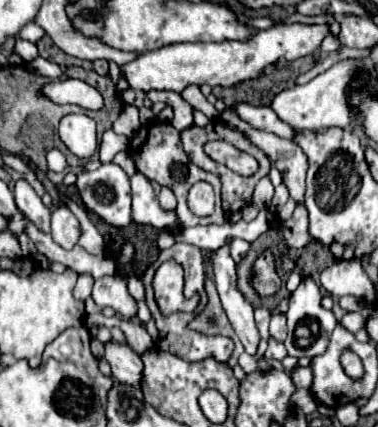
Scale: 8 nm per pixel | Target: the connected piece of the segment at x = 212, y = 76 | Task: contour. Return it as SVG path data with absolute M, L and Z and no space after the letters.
M277 24L271 30L259 30L251 42L209 42L209 44L171 44L159 50L143 52L133 62L119 66L121 76L137 92L149 90L173 90L183 92L189 84L209 86L233 86L249 78L257 78L265 68L273 68L281 58L293 62L309 56L321 46L327 26L307 24Z

